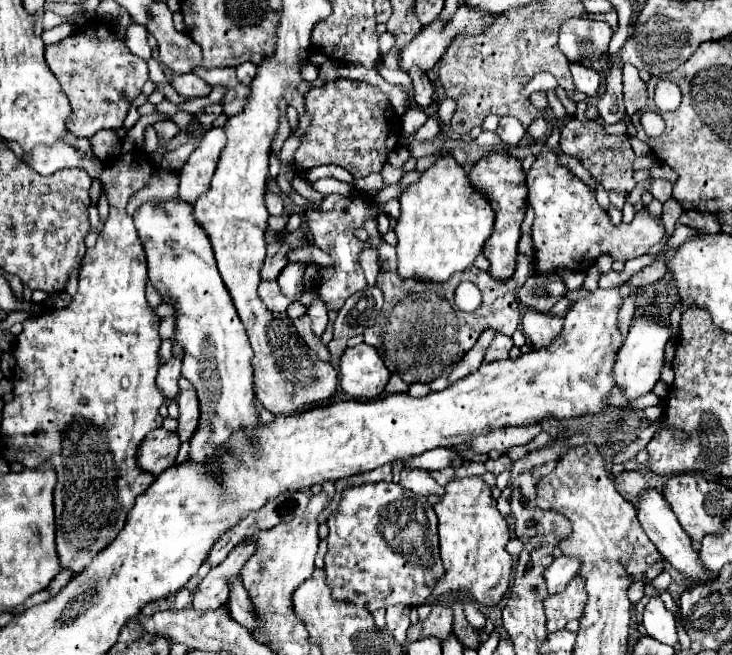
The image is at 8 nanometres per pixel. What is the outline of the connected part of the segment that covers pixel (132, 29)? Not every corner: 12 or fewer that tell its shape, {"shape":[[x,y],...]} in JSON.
{"shape":[[130,24],[126,30],[126,46],[130,52],[148,60],[152,48],[148,46],[148,30]]}

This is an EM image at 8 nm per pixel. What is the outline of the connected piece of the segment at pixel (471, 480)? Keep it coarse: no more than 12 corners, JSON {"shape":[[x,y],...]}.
{"shape":[[454,476],[438,516],[434,598],[504,596],[508,522],[482,476]]}

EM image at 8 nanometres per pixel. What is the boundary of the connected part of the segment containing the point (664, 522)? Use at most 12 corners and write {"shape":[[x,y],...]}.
{"shape":[[654,488],[638,498],[646,536],[674,566],[706,580],[692,540]]}

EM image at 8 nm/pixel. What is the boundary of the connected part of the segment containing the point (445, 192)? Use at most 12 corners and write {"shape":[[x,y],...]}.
{"shape":[[450,154],[402,192],[398,276],[448,282],[494,228]]}

